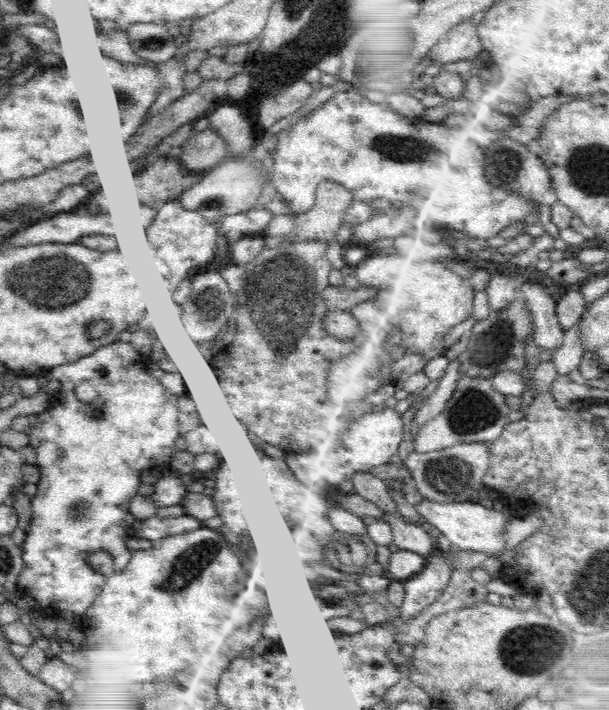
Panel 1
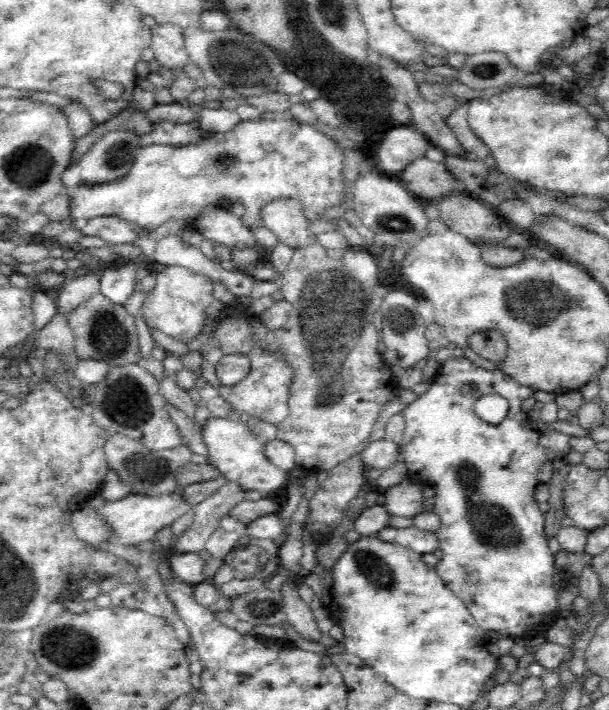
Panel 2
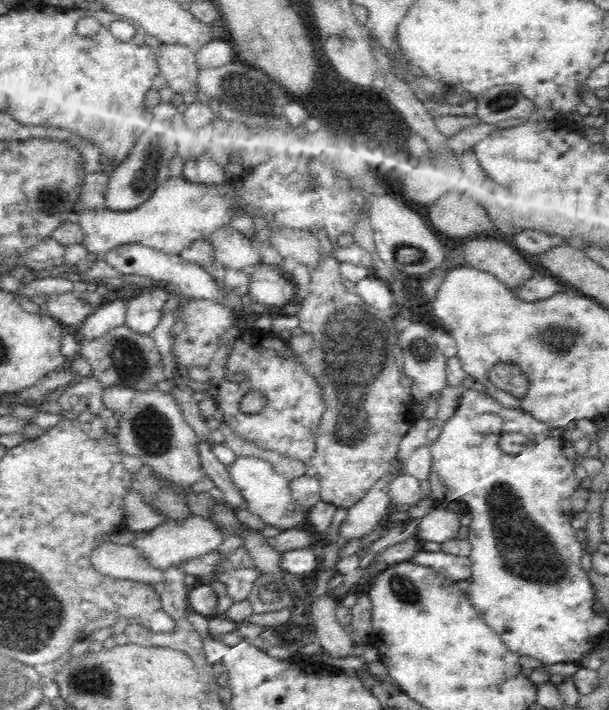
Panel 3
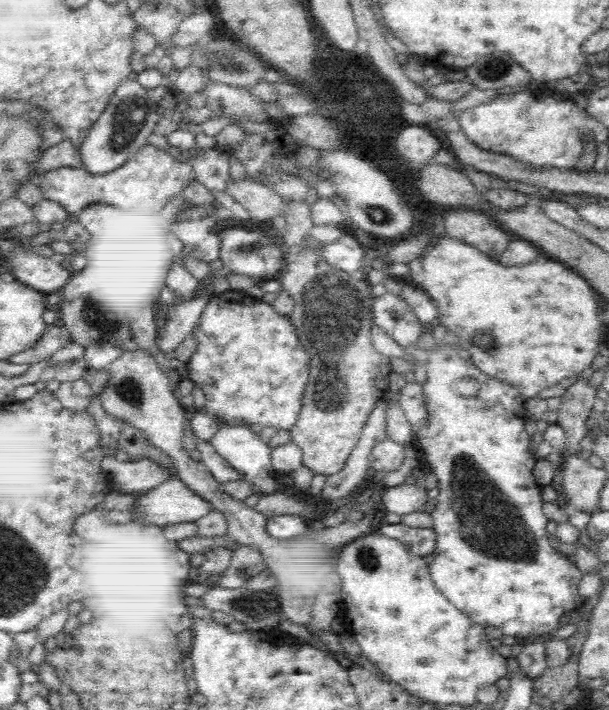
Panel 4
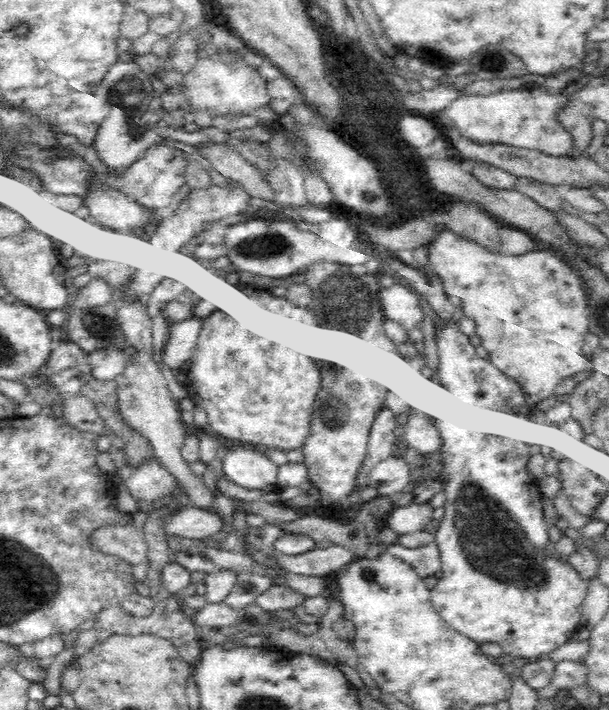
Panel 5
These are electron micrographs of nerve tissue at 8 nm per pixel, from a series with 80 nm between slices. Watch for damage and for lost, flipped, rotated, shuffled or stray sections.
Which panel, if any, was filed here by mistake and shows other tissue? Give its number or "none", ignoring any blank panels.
none

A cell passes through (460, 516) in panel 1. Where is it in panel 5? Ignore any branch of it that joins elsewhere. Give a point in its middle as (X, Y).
(194, 523)

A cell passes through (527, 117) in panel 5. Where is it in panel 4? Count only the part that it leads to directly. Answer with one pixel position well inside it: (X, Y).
(534, 127)

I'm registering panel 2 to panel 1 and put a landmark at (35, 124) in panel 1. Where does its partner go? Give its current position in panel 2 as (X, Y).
(560, 145)

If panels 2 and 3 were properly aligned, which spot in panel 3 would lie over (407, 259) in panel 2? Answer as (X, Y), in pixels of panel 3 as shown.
(430, 294)

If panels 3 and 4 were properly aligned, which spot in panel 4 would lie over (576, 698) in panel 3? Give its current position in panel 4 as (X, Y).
(542, 671)

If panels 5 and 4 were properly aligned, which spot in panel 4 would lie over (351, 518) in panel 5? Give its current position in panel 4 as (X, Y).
(349, 498)

